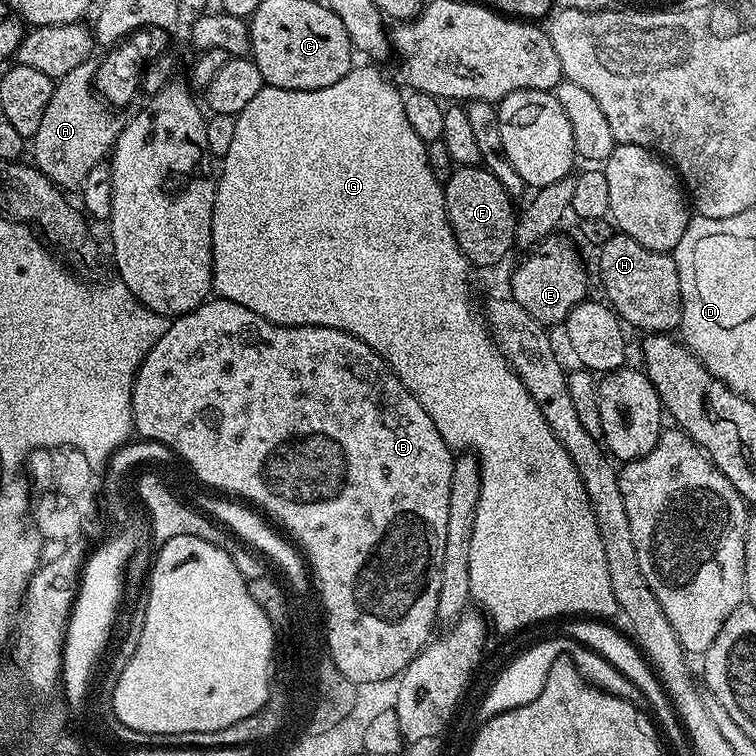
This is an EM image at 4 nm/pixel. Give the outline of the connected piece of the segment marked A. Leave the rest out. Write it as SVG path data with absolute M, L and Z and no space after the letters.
M95 59L87 60L64 76L52 88L51 100L43 111L38 130L32 137L32 158L35 167L64 190L77 189L84 183L86 174L103 160L115 147L124 125L123 118L114 114L97 94L93 85L98 68Z

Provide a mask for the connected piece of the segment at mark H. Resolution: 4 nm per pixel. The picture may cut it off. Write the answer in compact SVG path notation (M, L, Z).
M617 231L610 238L610 242L599 245L598 252L600 252L600 280L604 283L605 294L608 295L606 300L621 321L629 329L641 328L641 333L644 334L675 333L680 327L682 318L682 294L675 259L662 252L646 250L642 242L634 242L634 238L630 238L622 231Z

